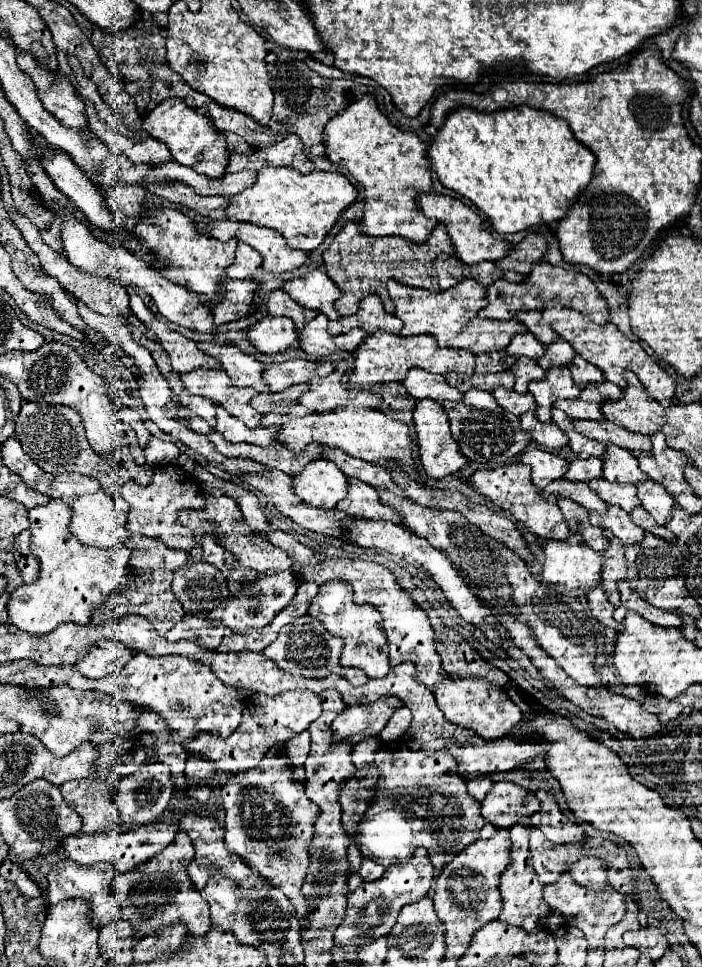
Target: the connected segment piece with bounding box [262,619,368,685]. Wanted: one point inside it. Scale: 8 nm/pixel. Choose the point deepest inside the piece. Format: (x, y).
(306, 649)

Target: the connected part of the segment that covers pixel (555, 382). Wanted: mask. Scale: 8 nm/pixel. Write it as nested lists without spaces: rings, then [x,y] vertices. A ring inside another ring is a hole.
[[[552,367],[546,371],[546,379],[540,383],[530,383],[530,393],[534,395],[538,409],[536,417],[542,423],[550,423],[550,409],[554,409],[556,399],[576,399],[580,397],[580,387],[572,381],[568,367]]]

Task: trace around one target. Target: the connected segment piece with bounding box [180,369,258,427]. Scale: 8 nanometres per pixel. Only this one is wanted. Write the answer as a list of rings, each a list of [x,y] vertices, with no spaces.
[[[198,369],[192,373],[180,375],[180,379],[192,395],[212,399],[214,403],[222,405],[230,415],[238,417],[248,427],[252,427],[254,409],[250,407],[250,399],[258,395],[254,389],[236,389],[228,379],[226,371]]]

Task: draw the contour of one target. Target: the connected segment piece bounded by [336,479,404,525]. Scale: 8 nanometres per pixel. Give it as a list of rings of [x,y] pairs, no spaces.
[[[350,479],[350,491],[346,499],[342,499],[336,507],[354,519],[370,519],[370,521],[392,521],[396,525],[404,525],[404,519],[396,515],[396,509],[384,505],[376,495],[376,489],[362,483],[360,479]]]

